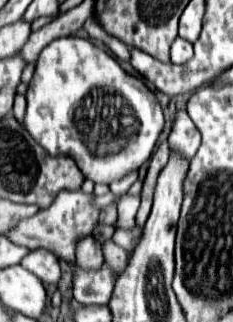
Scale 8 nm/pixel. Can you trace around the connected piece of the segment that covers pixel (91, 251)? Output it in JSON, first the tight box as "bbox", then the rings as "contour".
{"bbox":[76,237,104,267],"contour":[[[84,237],[84,239],[78,243],[76,255],[78,255],[78,263],[80,263],[82,267],[98,267],[98,265],[102,265],[102,261],[104,261],[102,247],[100,247],[100,243],[98,243],[94,237]]]}

